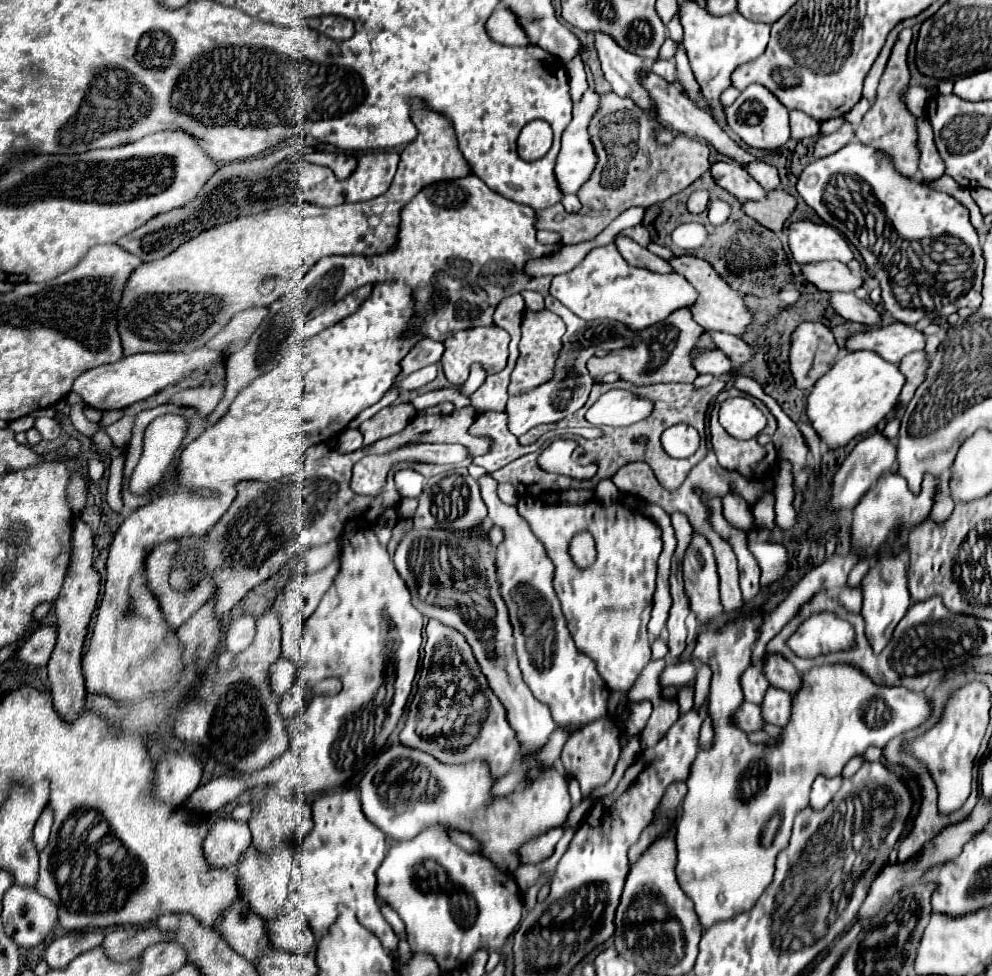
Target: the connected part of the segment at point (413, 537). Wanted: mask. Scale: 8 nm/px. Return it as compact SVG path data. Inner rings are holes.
M487 519L487 523L483 525L483 539L477 541L473 541L469 535L451 535L451 531L411 529L399 541L393 563L411 591L413 605L427 619L439 619L443 625L463 633L475 653L477 663L481 665L481 671L489 681L489 687L495 691L495 695L499 695L503 707L507 709L507 719L519 737L519 743L523 747L521 753L525 753L545 745L555 729L555 723L551 719L551 713L547 711L547 705L535 699L521 677L521 669L517 665L517 655L513 649L513 633L507 607L497 593L499 587L495 583L495 561L491 555L493 547L487 543L489 527L491 523ZM423 559L433 559L433 565L435 559L439 559L439 577L435 575L435 569L429 571L427 567L423 567L431 565L431 561L425 563Z

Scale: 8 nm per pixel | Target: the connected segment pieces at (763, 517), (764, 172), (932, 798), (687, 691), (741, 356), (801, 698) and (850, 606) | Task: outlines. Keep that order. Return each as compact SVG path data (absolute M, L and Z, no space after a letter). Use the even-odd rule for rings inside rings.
M771 491L763 493L761 499L753 505L753 515L755 515L755 521L759 527L763 527L763 529L773 527L773 521L775 521L773 505L775 505L775 495Z
M753 161L749 165L743 165L743 169L759 183L765 187L765 191L771 191L771 189L777 189L779 187L779 175L777 175L777 169L763 163L763 161Z
M925 773L917 775L917 783L921 787L923 803L921 803L921 807L913 819L911 831L907 833L907 837L903 837L899 841L899 853L897 853L899 861L907 861L907 855L913 855L915 851L919 851L919 847L923 847L923 843L927 843L927 839L937 835L949 823L965 817L965 809L961 809L957 813L949 813L949 815L939 813L935 785L927 779Z
M685 685L679 689L679 695L677 695L677 701L679 701L679 713L687 713L691 707L693 707L693 687L691 685Z
M705 331L705 333L711 337L711 341L715 343L715 347L717 347L719 351L723 351L733 363L743 365L745 361L751 359L753 349L751 349L745 341L741 341L737 335L719 333L719 331Z
M761 615L745 617L739 621L729 621L723 627L709 627L697 635L697 647L693 651L697 661L701 665L709 665L713 671L711 687L709 687L709 713L715 725L715 743L709 751L699 751L691 767L691 775L687 779L689 793L681 805L681 813L677 819L679 863L675 871L677 871L681 889L695 903L695 911L705 929L719 921L727 921L737 913L749 911L755 905L755 899L759 899L759 895L773 879L777 853L787 847L793 821L797 813L801 813L807 807L809 789L819 773L825 777L841 775L849 759L861 755L869 745L885 747L885 743L895 735L901 735L905 731L911 731L923 725L929 719L929 711L931 711L927 697L919 697L917 693L911 693L905 687L877 685L859 667L853 667L847 663L823 665L803 673L801 687L793 695L791 717L787 727L783 727L781 739L773 743L763 743L763 745L749 743L743 731L731 727L731 717L744 700L739 675L751 665L752 649L759 637L761 619L763 619ZM775 813L783 815L783 823L777 835L769 827L771 821L767 823L767 819L771 819Z
M845 585L841 593L835 597L841 607L845 607L849 613L859 613L861 611L861 591L857 587Z

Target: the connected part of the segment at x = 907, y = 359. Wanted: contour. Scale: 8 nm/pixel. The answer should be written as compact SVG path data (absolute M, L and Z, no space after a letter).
M915 351L915 353L905 355L905 357L901 359L899 371L905 375L907 381L905 381L905 387L903 387L903 391L901 391L901 395L899 395L899 401L897 401L897 405L895 405L895 411L887 417L887 421L891 421L893 417L897 417L899 411L907 407L907 403L913 399L917 387L925 381L925 373L927 373L929 365L931 365L931 359L927 357L925 351Z

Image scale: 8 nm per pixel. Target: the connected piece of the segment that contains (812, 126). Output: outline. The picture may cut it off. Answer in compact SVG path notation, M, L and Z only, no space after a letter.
M789 111L791 117L791 139L805 139L805 137L815 137L819 133L819 123L813 121L807 113L803 111Z

